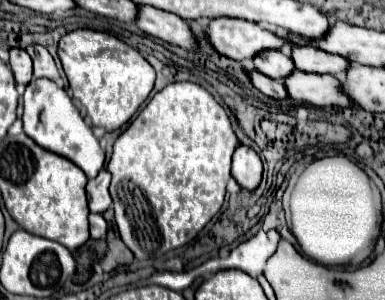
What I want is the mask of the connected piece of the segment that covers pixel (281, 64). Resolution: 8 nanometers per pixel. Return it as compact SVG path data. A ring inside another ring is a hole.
M262 50L252 58L252 64L258 72L266 74L268 78L286 78L292 68L292 58L288 58L282 50Z

